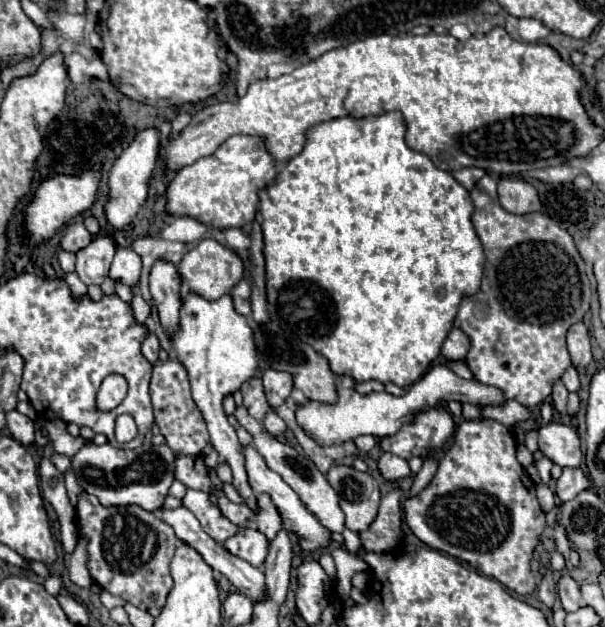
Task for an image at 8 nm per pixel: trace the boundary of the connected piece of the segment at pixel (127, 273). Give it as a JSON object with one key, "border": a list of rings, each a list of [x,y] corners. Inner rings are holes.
{"border":[[[119,247],[117,249],[109,275],[111,275],[111,279],[123,281],[129,287],[137,285],[139,275],[141,275],[141,257],[133,251],[133,247]]]}

